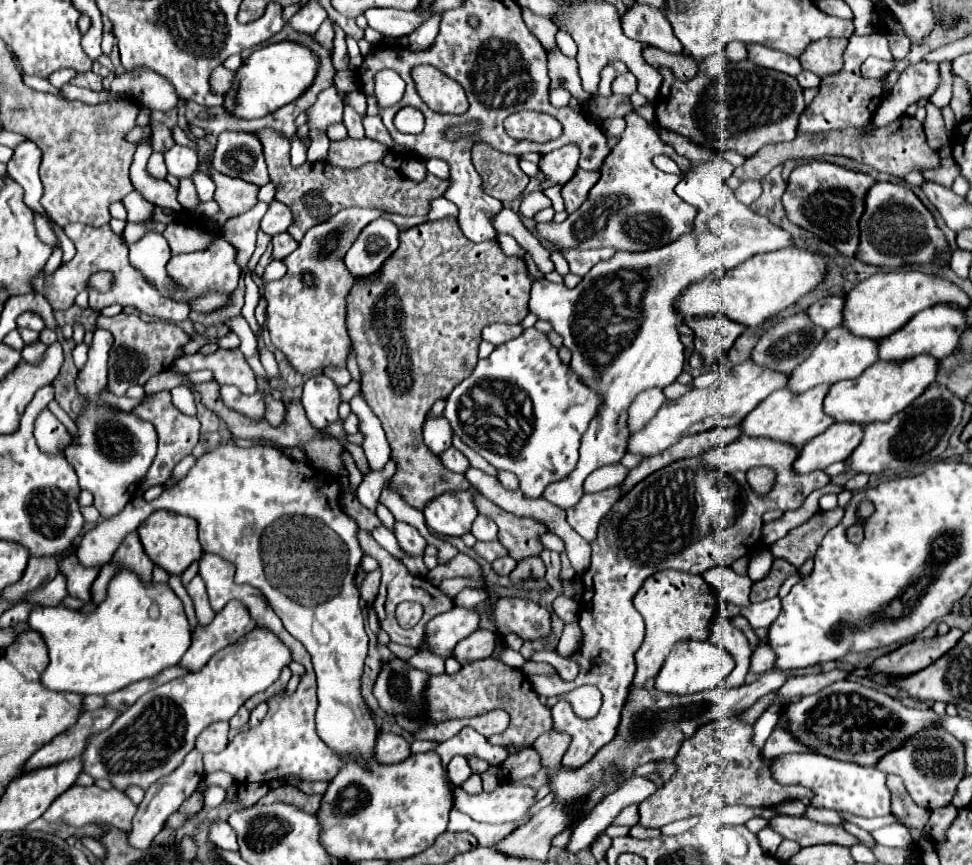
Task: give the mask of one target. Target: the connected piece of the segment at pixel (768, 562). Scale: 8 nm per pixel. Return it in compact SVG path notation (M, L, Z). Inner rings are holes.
M768 551L756 553L756 555L750 559L750 565L748 565L748 577L750 577L752 581L764 579L766 573L770 571L770 567L772 567L772 561L774 561L774 557L770 557Z

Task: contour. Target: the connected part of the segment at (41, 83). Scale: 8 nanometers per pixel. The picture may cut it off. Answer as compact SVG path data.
M24 75L24 77L22 77L22 81L24 81L24 83L26 83L30 89L36 89L36 91L48 91L48 93L52 93L52 95L58 95L58 97L60 97L60 89L52 87L52 85L50 85L46 79Z

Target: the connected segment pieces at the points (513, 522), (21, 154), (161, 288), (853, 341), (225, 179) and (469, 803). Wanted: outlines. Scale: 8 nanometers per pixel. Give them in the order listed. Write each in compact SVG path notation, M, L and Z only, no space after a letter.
M476 493L474 503L482 515L490 517L498 525L498 541L506 547L508 555L512 555L516 561L526 559L530 555L538 555L542 551L542 545L538 541L538 535L546 531L542 523L534 519L516 517L500 509L480 493Z
M22 141L14 147L14 155L8 161L8 175L22 185L24 189L24 203L38 213L46 215L40 197L42 197L42 183L38 177L38 165L40 165L40 149L32 141Z
M146 233L140 241L130 245L130 265L134 269L140 269L142 277L166 299L174 299L176 293L182 293L184 289L176 285L174 277L166 271L168 263L168 241L160 233Z
M844 327L830 329L826 331L824 339L816 345L812 355L804 359L796 369L792 369L792 373L788 375L788 389L792 391L792 395L800 395L816 385L832 385L842 379L856 379L868 365L878 361L876 345L878 341L852 337Z
M210 171L212 181L216 183L216 203L220 205L220 213L210 219L212 227L222 227L230 217L242 215L258 203L258 185L248 185L242 179L232 179L228 175Z
M506 781L492 793L468 795L464 789L454 789L454 807L480 823L522 821L526 811L536 803L536 789Z

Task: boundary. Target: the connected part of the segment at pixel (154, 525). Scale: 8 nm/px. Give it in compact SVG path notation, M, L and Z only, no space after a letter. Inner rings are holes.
M154 511L146 521L140 523L136 529L140 533L140 543L144 545L144 551L152 559L154 565L162 567L170 575L182 575L184 569L194 561L202 557L202 547L198 543L198 529L196 521L184 515L174 515L170 511Z

